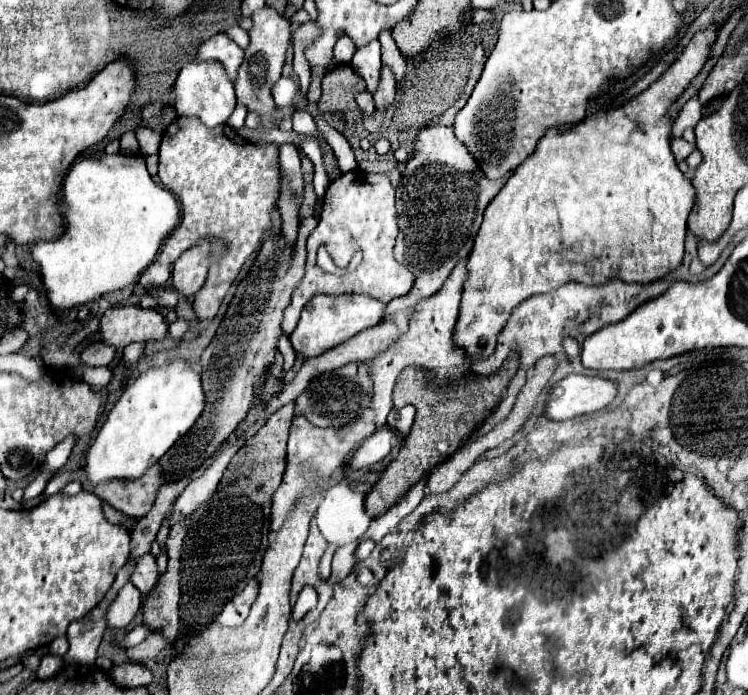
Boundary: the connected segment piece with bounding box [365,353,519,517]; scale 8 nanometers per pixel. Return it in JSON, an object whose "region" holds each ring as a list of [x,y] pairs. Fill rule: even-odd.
{"region":[[[511,353],[511,357],[501,365],[501,369],[489,377],[475,377],[473,381],[465,381],[461,385],[451,387],[449,391],[431,391],[427,389],[429,373],[423,373],[419,367],[407,367],[393,389],[393,405],[403,407],[407,403],[413,403],[417,407],[417,415],[411,427],[411,433],[407,435],[399,455],[391,465],[383,471],[377,485],[371,489],[371,493],[365,497],[365,509],[371,513],[371,517],[383,515],[389,507],[393,507],[421,477],[429,475],[429,471],[449,459],[461,443],[467,441],[467,437],[475,431],[479,423],[483,423],[493,409],[499,405],[503,391],[507,389],[509,381],[517,373],[519,357],[517,353]]]}

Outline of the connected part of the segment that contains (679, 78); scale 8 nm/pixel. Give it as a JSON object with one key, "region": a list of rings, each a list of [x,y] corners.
{"region":[[[729,17],[719,21],[711,45],[707,45],[707,37],[699,33],[699,37],[679,53],[679,61],[639,95],[619,107],[599,109],[569,129],[549,129],[539,141],[535,157],[523,161],[487,205],[473,251],[467,259],[467,285],[463,285],[459,323],[453,333],[455,347],[463,349],[469,359],[493,355],[497,337],[511,311],[531,295],[553,291],[571,281],[603,285],[611,279],[621,279],[649,285],[681,265],[687,217],[695,203],[695,189],[673,159],[673,119],[669,111],[711,59],[717,35],[727,21]]]}

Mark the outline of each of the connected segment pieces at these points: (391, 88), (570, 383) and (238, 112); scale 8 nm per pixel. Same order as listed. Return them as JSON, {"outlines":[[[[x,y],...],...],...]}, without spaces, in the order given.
{"outlines":[[[[381,69],[379,89],[377,89],[377,93],[373,95],[373,99],[375,99],[375,107],[377,107],[379,113],[383,113],[383,111],[393,103],[393,99],[395,99],[395,91],[397,91],[395,85],[397,85],[397,83],[395,83],[395,79],[393,79],[391,69]]],[[[567,375],[555,383],[545,417],[553,421],[565,421],[579,415],[595,413],[613,403],[617,385],[609,379],[591,375]]],[[[237,105],[237,107],[235,107],[235,111],[231,113],[231,117],[229,117],[229,121],[227,121],[227,123],[229,123],[233,129],[241,129],[241,127],[243,127],[245,117],[247,117],[247,109],[243,109],[243,105]]]]}

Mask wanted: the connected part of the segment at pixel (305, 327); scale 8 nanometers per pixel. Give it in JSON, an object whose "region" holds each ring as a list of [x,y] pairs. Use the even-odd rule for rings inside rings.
{"region":[[[315,295],[303,309],[297,329],[289,335],[289,341],[297,353],[301,353],[305,359],[311,359],[315,355],[325,353],[327,349],[351,339],[353,335],[375,327],[383,319],[385,305],[381,301],[375,301],[367,295]]]}

